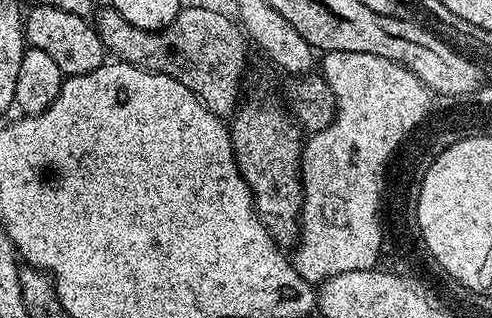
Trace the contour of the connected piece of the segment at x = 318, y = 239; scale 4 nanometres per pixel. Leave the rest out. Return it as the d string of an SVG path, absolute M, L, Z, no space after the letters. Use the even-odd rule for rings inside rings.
M341 51L327 52L323 59L322 78L332 91L336 102L336 115L332 118L332 124L326 129L307 136L304 152L300 155L304 204L300 210L300 238L294 247L296 255L291 256L296 271L307 283L313 285L319 285L338 273L352 271L352 239L356 239L354 243L366 245L366 263L371 263L375 258L378 241L375 219L377 190L371 176L378 173L377 165L384 163L385 156L388 156L392 147L395 147L401 135L405 132L415 132L421 126L419 123L426 119L430 111L420 107L422 99L418 97L416 87L408 83L408 77L414 77L416 74L400 63L386 61L386 57L374 57L374 53L342 53ZM356 87L360 87L360 95L354 95ZM378 97L384 99L380 103L384 107L380 109L376 109L376 101L374 101ZM366 158L369 161L373 160L373 164L367 165Z

